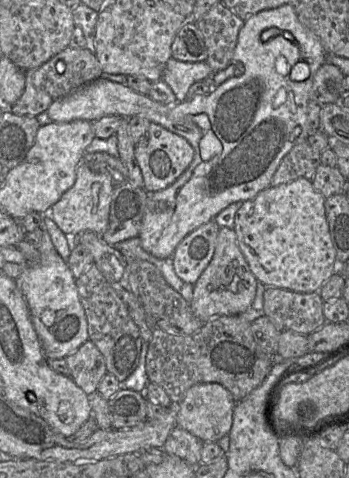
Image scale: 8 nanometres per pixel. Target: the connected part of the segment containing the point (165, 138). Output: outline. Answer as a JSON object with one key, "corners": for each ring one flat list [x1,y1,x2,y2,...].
{"corners":[[151,122,146,135,135,145,135,158,141,169,143,189,153,193,167,188,189,167,193,157,194,149,186,139]]}

